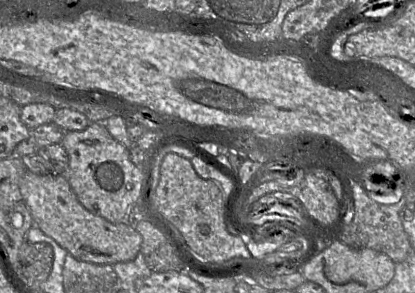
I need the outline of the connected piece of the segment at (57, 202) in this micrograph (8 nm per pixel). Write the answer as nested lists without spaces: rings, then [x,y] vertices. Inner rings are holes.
[[[27,170],[20,179],[19,189],[33,224],[74,258],[100,265],[114,265],[132,261],[140,252],[140,233],[128,223],[111,223],[87,210],[78,201],[65,174],[38,175]]]

